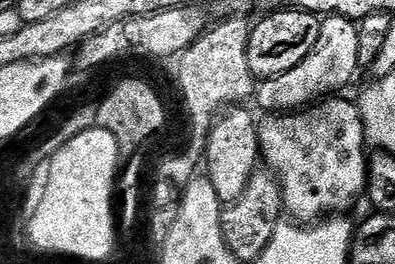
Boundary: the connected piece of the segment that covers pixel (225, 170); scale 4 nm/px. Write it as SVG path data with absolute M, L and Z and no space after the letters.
M233 106L214 119L213 129L209 132L203 153L203 165L211 186L219 194L222 205L234 204L247 190L253 173L258 171L261 160L261 129L258 117L248 112L248 107Z

